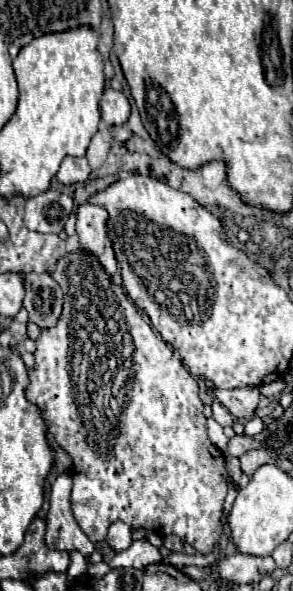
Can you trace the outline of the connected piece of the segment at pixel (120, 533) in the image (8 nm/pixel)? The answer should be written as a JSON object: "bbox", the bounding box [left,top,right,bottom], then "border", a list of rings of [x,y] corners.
{"bbox":[107,521,131,551],"border":[[[117,521],[109,527],[109,535],[107,535],[107,541],[111,545],[113,551],[125,551],[129,545],[131,545],[131,529],[129,525]]]}

